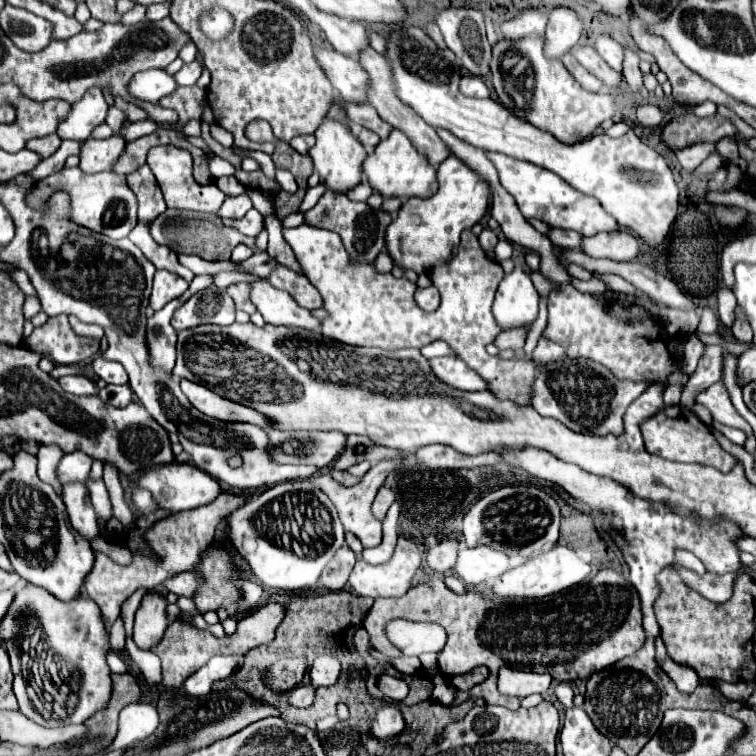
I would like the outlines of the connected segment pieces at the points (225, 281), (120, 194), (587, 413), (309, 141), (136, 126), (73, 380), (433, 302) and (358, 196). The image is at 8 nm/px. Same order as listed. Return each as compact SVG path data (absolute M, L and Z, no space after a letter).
M220 272L220 274L214 274L214 284L218 284L220 288L226 288L230 284L236 284L236 282L256 282L256 280L262 280L258 276L252 276L252 274L236 274L236 272Z
M62 168L56 174L50 174L38 180L26 194L26 204L36 212L48 212L48 200L56 192L66 192L70 198L70 212L68 220L80 224L92 232L100 232L108 238L126 238L130 230L138 224L136 220L136 200L132 190L126 184L124 176L116 172L98 172L98 174L84 174L80 168Z
M562 358L546 368L536 370L532 406L540 416L554 418L566 428L590 436L620 436L624 432L622 416L630 402L638 398L648 384L634 384L628 380L618 380L608 368L594 364L592 360L570 360Z
M308 134L296 136L296 138L292 138L292 140L290 140L290 146L292 146L294 150L298 150L300 154L306 154L306 152L308 152L308 148L312 148L312 146L314 146L314 136L308 136Z
M148 119L144 121L133 122L128 127L123 128L123 129L126 129L125 131L126 140L125 141L131 142L142 136L151 134L152 132L156 131L158 127L154 121Z
M62 376L62 378L58 378L58 382L66 392L70 392L74 396L94 396L94 394L98 394L96 382L86 378L86 376Z
M426 286L426 288L416 288L416 304L426 310L426 312L432 312L440 306L440 296L438 296L438 290L436 286Z
M362 180L362 182L358 184L358 188L352 188L352 190L348 192L348 198L352 198L352 200L362 200L362 202L366 202L370 194L372 194L372 188L370 188L370 184L368 184L366 180Z

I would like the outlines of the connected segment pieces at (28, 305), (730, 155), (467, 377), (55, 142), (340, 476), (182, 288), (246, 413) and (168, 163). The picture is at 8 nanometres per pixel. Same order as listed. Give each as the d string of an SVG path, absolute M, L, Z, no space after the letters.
M26 296L23 305L23 314L26 320L31 320L33 316L36 315L36 312L40 312L40 304L38 304L38 298L36 296Z
M724 136L722 140L716 142L716 150L730 162L738 160L738 146L734 144L734 138L732 136Z
M456 356L432 358L430 366L432 366L434 374L444 384L450 384L452 388L458 388L458 390L486 390L486 382L474 370L470 370L466 364L462 364L462 360L456 358Z
M50 134L50 136L44 136L44 138L38 138L38 140L30 140L28 142L28 150L34 150L38 156L42 156L42 158L48 158L48 156L52 156L56 150L58 150L58 146L60 146L60 138L58 138L58 134Z
M331 471L332 477L341 485L345 487L351 487L353 485L356 485L358 482L360 482L361 478L352 476L347 471Z
M156 270L154 274L154 286L152 286L152 294L150 294L150 306L154 310L162 308L164 304L168 304L170 300L182 296L188 290L188 282L174 274L174 272L166 272L166 270Z
M182 380L180 388L188 388L188 400L192 404L196 404L196 408L210 418L216 418L222 422L252 422L262 428L268 426L268 422L262 420L262 416L258 416L258 412L254 412L252 408L246 408L246 406L234 404L226 398L220 398L218 394L210 392L208 388L204 388L200 384Z
M170 144L168 146L154 146L154 148L148 150L146 164L150 166L152 174L156 176L168 208L210 212L210 214L216 214L220 210L226 194L216 184L200 186L194 180L194 176L192 176L192 156L190 156L188 150L178 148L178 146L170 146Z

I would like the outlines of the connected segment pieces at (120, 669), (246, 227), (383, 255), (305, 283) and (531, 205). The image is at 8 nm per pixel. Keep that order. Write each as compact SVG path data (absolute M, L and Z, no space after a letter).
M110 647L110 650L108 651L106 659L110 667L110 670L113 673L118 673L118 674L128 673L129 671L128 666L126 666L126 663L118 655L118 653L113 650L112 647Z
M250 210L244 218L232 220L232 226L236 226L246 236L256 236L262 230L262 216L258 214L258 210Z
M382 250L380 254L378 254L378 258L376 258L376 262L374 262L374 266L376 266L376 270L380 272L380 274L386 274L386 272L390 272L392 270L392 258L388 256L388 252L386 250Z
M278 264L278 266L270 272L270 276L268 276L266 280L268 280L274 288L288 292L298 304L302 304L302 306L308 308L308 310L322 308L322 304L324 304L320 292L310 284L310 280L308 280L304 274L292 270L292 268L284 266L284 264Z
M486 152L486 156L496 166L500 174L500 184L514 196L524 218L538 218L550 226L574 230L582 236L594 236L604 230L606 232L618 230L618 222L614 220L614 216L602 210L598 200L574 190L568 182L564 182L554 172L540 168L532 162L524 162L524 160L500 154L500 152Z

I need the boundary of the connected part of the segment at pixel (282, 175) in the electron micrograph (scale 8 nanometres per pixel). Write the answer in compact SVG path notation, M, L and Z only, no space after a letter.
M278 170L278 172L276 172L276 180L278 180L280 188L282 188L282 190L286 190L286 192L290 192L290 194L294 194L294 192L298 190L298 184L296 184L296 180L292 178L292 174L290 174L290 172Z

